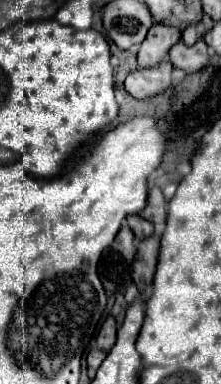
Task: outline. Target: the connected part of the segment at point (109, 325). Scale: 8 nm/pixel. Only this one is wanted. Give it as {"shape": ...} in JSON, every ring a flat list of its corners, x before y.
{"shape":[[107,317,105,323,99,329,99,335,97,335,97,347,101,351,109,351,113,347,113,343,115,343,115,331,117,331,115,319,113,317]]}

